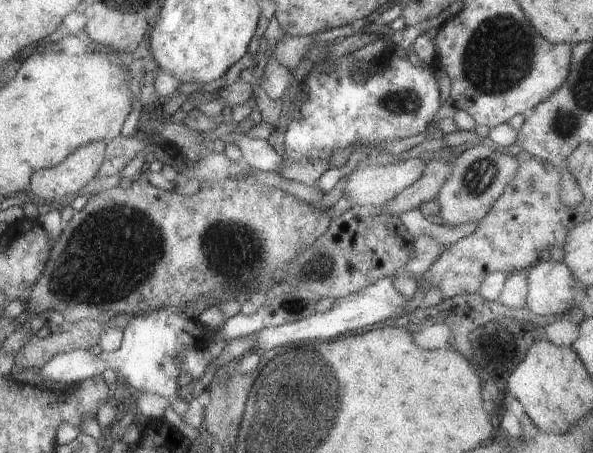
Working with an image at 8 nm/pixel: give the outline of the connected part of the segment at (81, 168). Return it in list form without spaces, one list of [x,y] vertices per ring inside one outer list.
[[[94,141],[77,147],[71,155],[68,155],[57,165],[50,168],[41,168],[30,174],[28,183],[28,193],[37,203],[51,204],[54,199],[63,199],[67,195],[77,193],[85,183],[89,183],[99,170],[103,161],[103,150],[106,146],[104,141]]]

